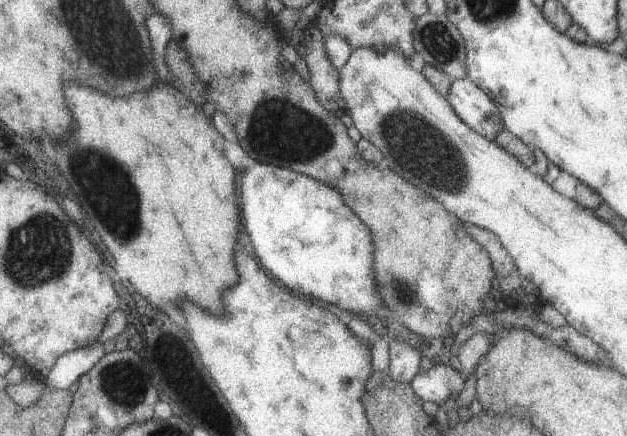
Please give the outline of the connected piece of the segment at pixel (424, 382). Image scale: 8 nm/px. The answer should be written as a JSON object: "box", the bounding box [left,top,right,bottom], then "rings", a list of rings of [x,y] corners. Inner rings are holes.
{"box":[409,364,463,405],"rings":[[[434,364],[424,373],[416,373],[409,382],[413,393],[422,402],[441,405],[451,396],[456,397],[462,386],[463,376],[450,365]]]}

